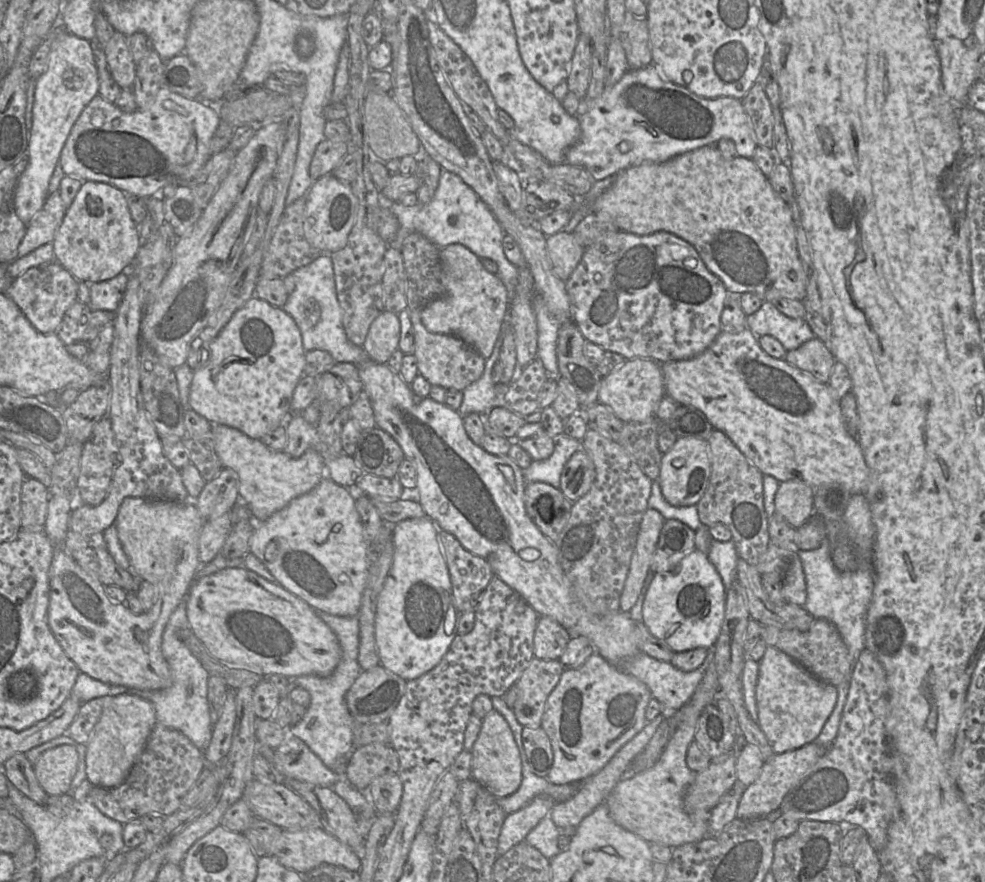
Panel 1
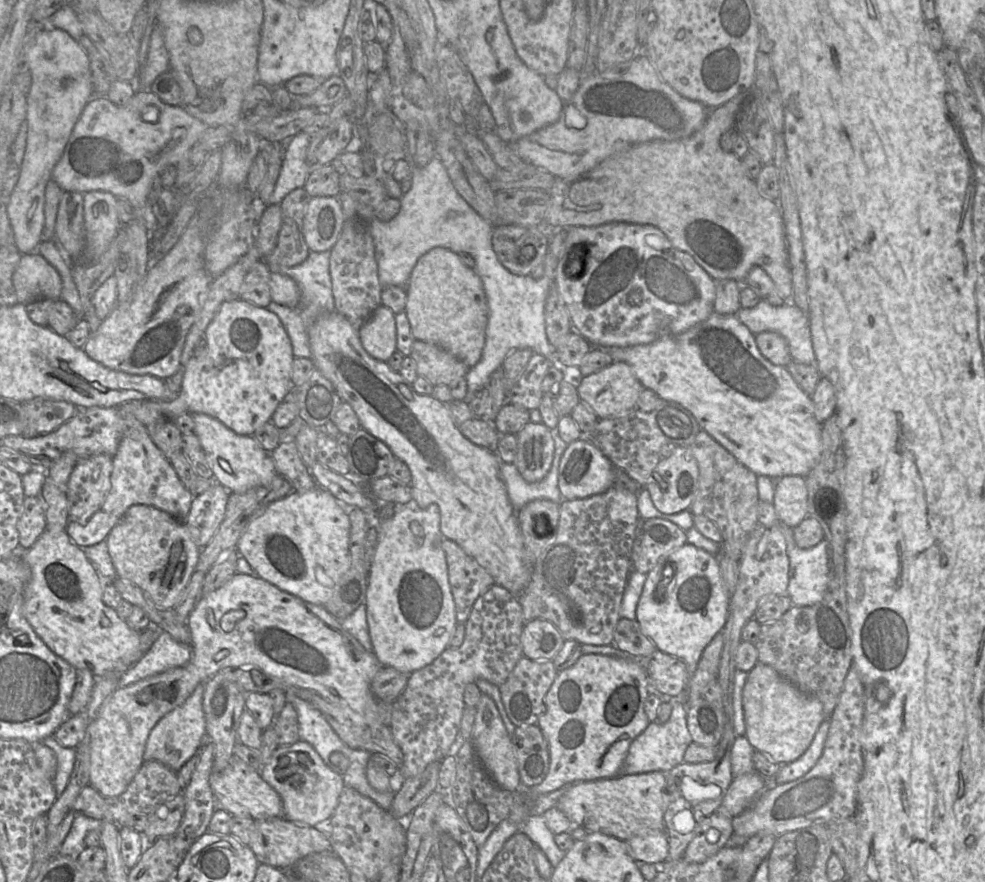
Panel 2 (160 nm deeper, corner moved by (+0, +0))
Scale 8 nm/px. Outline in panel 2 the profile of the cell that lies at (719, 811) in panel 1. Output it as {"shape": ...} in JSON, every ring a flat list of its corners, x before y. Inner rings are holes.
{"shape":[[718,811,708,816,688,844,682,858,687,862,703,863,715,855,733,834,733,818]]}

